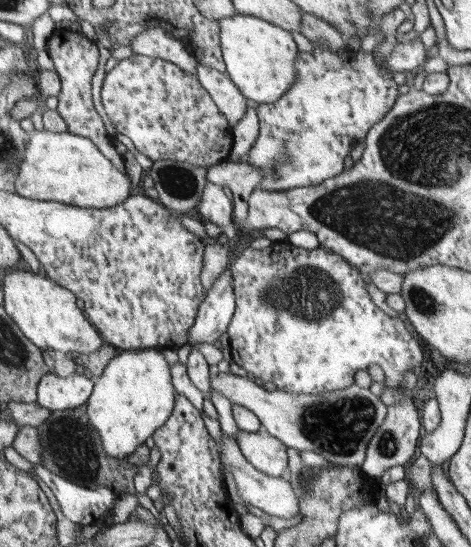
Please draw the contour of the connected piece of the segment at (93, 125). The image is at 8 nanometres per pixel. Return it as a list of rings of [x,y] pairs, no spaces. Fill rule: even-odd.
[[[55,28],[47,43],[47,51],[61,80],[61,91],[57,96],[58,107],[54,112],[60,113],[66,121],[68,132],[89,138],[118,170],[126,171],[125,159],[116,151],[113,138],[104,129],[104,122],[92,103],[92,76],[98,68],[99,58],[96,42],[88,39],[82,32],[74,32],[70,28]]]

